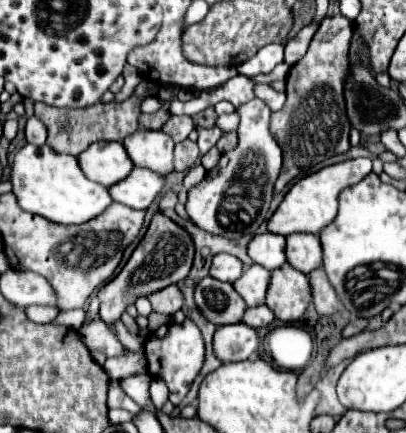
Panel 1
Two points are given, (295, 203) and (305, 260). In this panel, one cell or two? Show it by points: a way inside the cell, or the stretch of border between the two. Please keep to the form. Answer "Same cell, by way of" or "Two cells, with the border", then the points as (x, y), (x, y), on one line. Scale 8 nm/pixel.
Two cells, with the border (286, 237), (290, 237), (292, 234), (299, 233), (319, 235)

